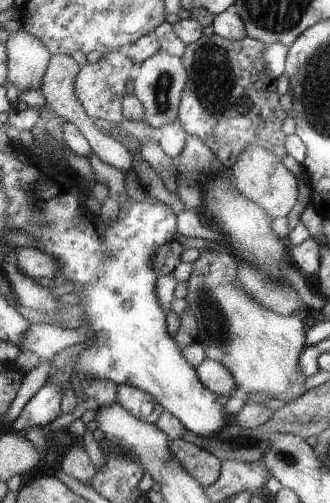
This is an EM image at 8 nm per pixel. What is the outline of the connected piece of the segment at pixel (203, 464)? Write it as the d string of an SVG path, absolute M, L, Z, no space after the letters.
M184 438L172 440L171 448L175 457L190 475L196 477L205 487L210 487L219 480L223 460L208 448L192 443Z

